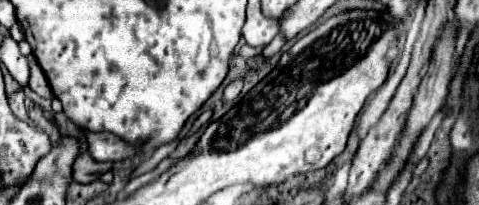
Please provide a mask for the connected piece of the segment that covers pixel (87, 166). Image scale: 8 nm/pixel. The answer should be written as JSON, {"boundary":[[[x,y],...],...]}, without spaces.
{"boundary":[[[86,151],[86,153],[78,155],[76,161],[74,161],[74,165],[72,165],[72,181],[92,183],[92,181],[100,179],[100,175],[106,173],[106,171],[110,171],[110,169],[112,169],[112,163],[98,163]]]}

